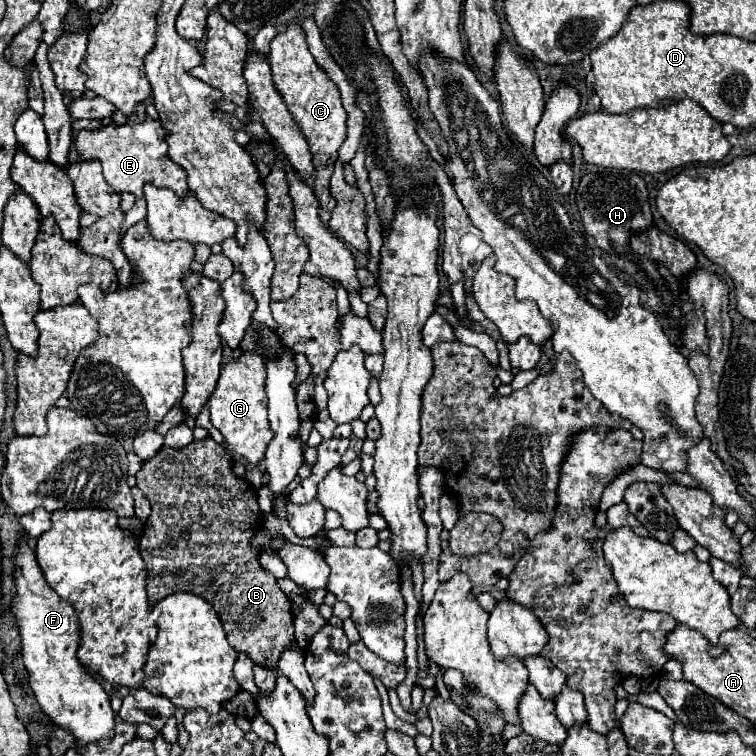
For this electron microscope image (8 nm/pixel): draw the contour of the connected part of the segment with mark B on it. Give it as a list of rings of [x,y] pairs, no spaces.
[[[211,436],[193,440],[189,446],[179,450],[163,448],[157,456],[143,462],[143,468],[137,474],[137,486],[153,508],[151,516],[143,524],[143,536],[139,540],[139,550],[149,570],[147,594],[151,604],[177,592],[205,598],[219,614],[229,644],[237,652],[245,652],[253,664],[277,670],[281,654],[295,646],[293,604],[277,586],[277,578],[259,564],[261,550],[251,546],[257,528],[263,524],[263,512],[257,504],[255,488],[245,478],[235,476],[233,466],[235,458]]]

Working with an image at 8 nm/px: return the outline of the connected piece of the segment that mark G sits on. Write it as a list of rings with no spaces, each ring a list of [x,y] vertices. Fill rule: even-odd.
[[[245,352],[239,360],[233,360],[221,368],[219,382],[209,396],[209,410],[213,426],[223,434],[227,448],[243,456],[247,462],[257,464],[265,456],[265,448],[273,438],[267,422],[267,396],[265,396],[265,360],[255,352]]]

